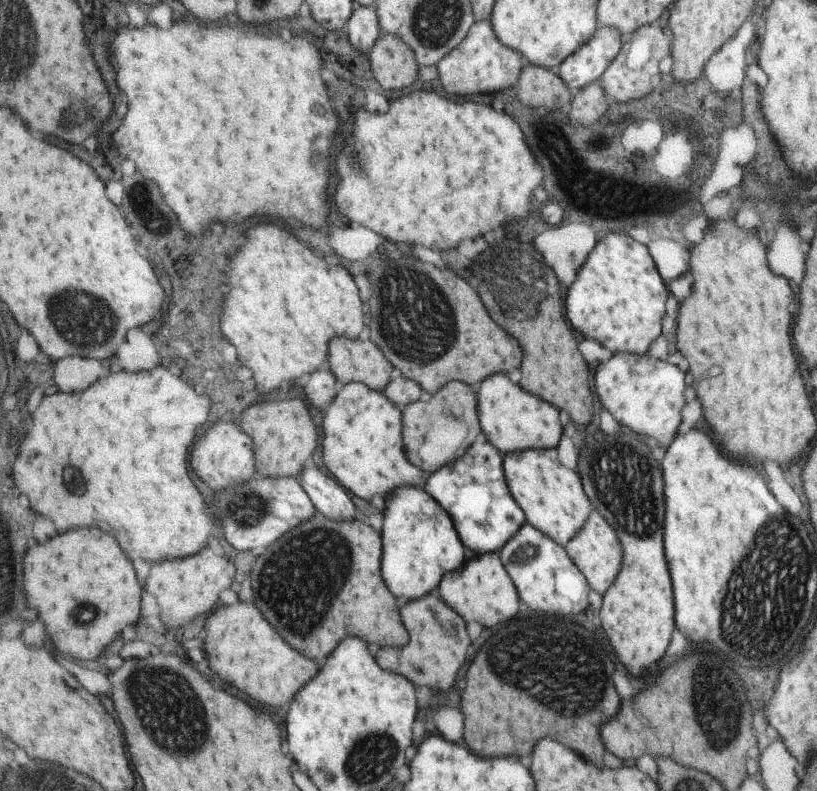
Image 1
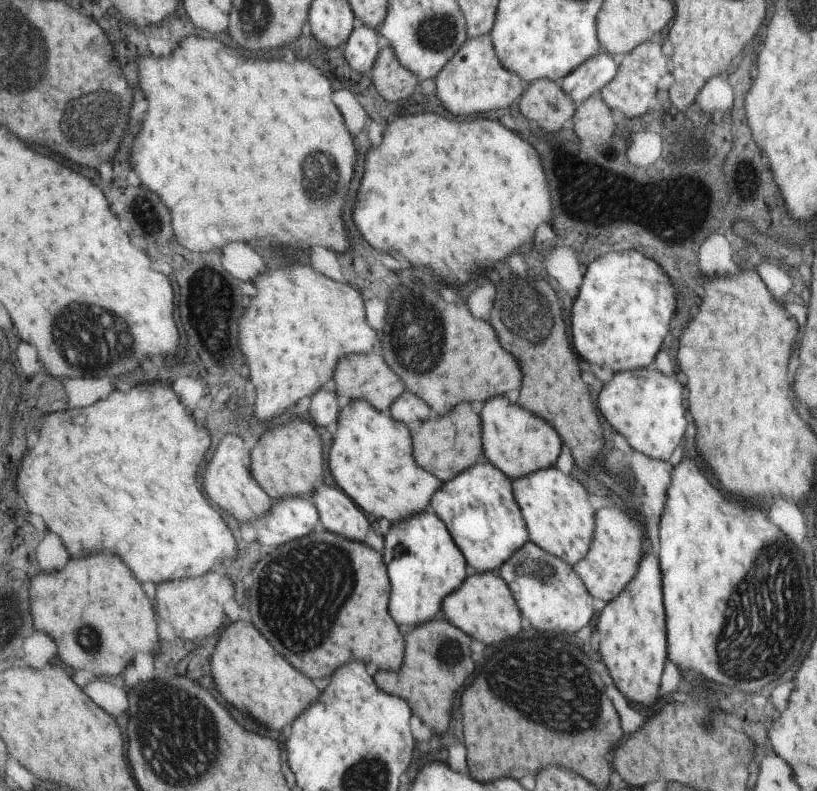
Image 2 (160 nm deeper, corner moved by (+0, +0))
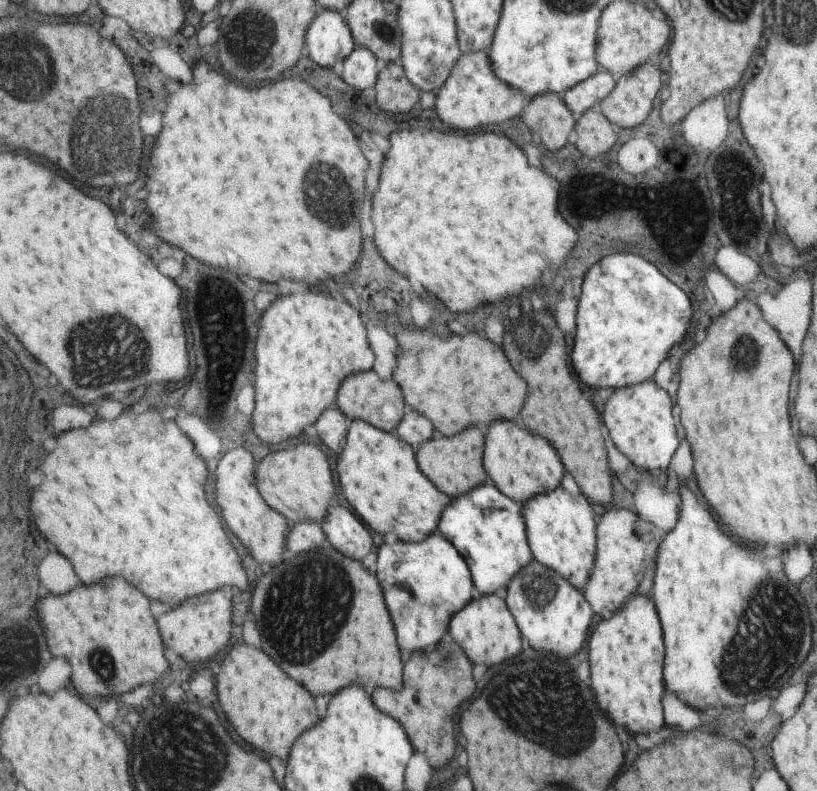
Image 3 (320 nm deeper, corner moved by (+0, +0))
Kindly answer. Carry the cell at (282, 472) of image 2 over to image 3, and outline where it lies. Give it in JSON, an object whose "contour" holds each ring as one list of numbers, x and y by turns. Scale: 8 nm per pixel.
{"contour":[[301,444,291,451,275,452,259,458,257,482,265,502,286,516,291,524,315,521,323,524,335,496,335,480,327,456,312,444]]}

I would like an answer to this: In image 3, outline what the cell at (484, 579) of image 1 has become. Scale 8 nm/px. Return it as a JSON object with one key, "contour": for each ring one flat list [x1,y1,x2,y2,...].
{"contour":[[503,593,495,595,481,595,477,600,472,600,463,611,455,616,450,624,451,636,457,641,457,644,465,651,465,654,475,662,483,666,495,666,501,664,521,650,521,636,519,630,515,628,515,622,511,613,507,610,503,600]]}

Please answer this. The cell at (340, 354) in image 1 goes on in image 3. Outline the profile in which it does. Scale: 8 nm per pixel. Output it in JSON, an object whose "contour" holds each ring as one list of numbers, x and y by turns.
{"contour":[[372,369,352,375,342,384,336,406,343,410,345,416,353,421,365,421,386,433,395,433,408,409,404,393,406,387,397,384,397,381,382,381,381,377]]}

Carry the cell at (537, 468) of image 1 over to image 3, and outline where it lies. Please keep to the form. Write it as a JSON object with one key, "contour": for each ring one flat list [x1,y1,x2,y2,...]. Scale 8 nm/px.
{"contour":[[559,486,549,493,534,496,522,508,533,560,562,576,563,580,582,593,594,567,595,554,595,522,587,499,581,498,581,493,566,493]]}

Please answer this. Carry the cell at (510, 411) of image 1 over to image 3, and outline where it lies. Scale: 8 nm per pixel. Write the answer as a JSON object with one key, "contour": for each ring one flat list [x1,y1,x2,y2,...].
{"contour":[[497,422,489,426,484,452,484,467,488,476,506,497,524,505,534,496,549,493,560,486,564,473,563,462,550,442,517,430,511,422]]}

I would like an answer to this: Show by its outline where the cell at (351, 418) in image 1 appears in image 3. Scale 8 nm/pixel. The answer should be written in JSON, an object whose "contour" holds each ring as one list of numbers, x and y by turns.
{"contour":[[361,420,353,421,352,424,353,428,349,430,349,444,343,456,338,456,337,472,344,496,354,511,383,538,384,534,394,532,398,540,420,543,438,532,442,513,450,505,452,498,441,492,441,489,425,476,418,464,416,450,402,441,396,433,386,433]]}

